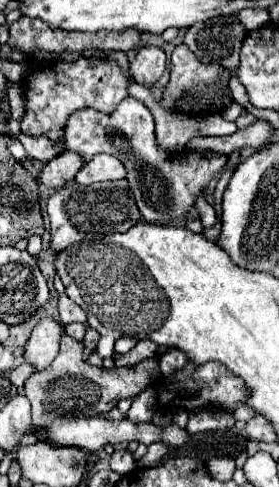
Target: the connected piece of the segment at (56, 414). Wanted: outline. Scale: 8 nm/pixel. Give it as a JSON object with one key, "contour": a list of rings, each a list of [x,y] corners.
{"contour":[[[63,335],[61,351],[49,369],[31,375],[25,381],[25,397],[31,401],[33,423],[37,429],[45,429],[55,419],[75,419],[75,417],[99,417],[109,413],[121,399],[137,397],[155,377],[157,377],[157,357],[145,359],[131,367],[95,367],[83,359],[83,341]]]}

